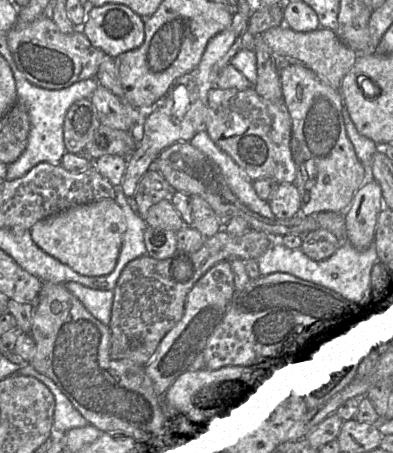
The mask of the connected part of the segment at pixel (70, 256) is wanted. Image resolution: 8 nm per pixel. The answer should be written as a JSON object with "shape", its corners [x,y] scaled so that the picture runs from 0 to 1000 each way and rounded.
{"shape":[[[293,439],[181,457],[76,503],[81,530],[99,547],[214,609],[265,609],[290,596],[318,510],[318,477]]]}

